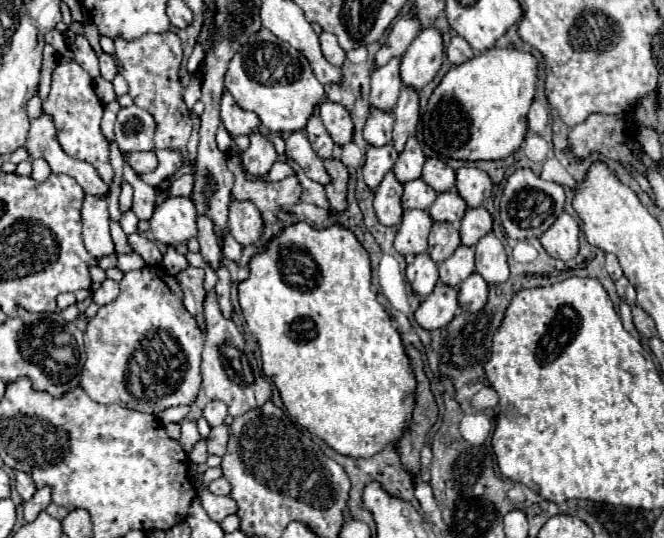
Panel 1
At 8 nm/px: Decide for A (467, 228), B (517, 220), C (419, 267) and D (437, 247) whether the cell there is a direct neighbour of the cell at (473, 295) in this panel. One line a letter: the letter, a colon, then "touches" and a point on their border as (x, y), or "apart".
A: apart
B: apart
C: apart
D: apart

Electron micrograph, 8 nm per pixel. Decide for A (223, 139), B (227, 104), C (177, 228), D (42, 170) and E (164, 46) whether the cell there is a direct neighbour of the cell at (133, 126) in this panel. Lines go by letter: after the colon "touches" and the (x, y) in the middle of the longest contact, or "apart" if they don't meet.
A: apart
B: apart
C: apart
D: apart
E: touches (153, 120)

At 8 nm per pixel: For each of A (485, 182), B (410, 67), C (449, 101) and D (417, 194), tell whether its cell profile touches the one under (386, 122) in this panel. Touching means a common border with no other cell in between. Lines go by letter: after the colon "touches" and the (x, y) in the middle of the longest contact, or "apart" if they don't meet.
A: apart
B: apart
C: apart
D: apart

